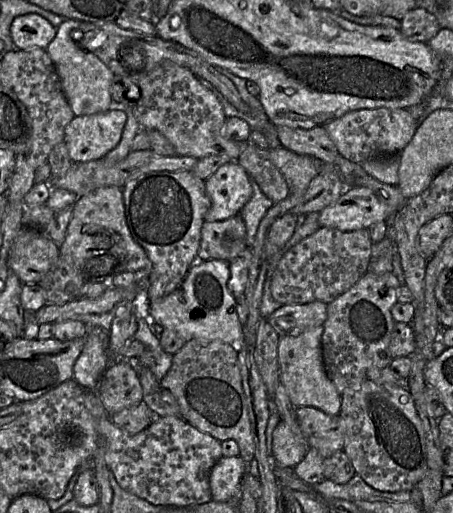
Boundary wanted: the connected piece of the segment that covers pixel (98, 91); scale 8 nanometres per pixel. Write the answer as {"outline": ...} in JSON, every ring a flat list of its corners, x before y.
{"outline":[[65,18,57,27,56,36,47,47,47,52,59,76,63,93,75,116,106,112,114,106,110,93,114,73,94,52,80,45,80,42,83,41,83,36,79,42,74,41,71,36,73,30,82,30,87,33,95,29,97,27,94,23]]}

